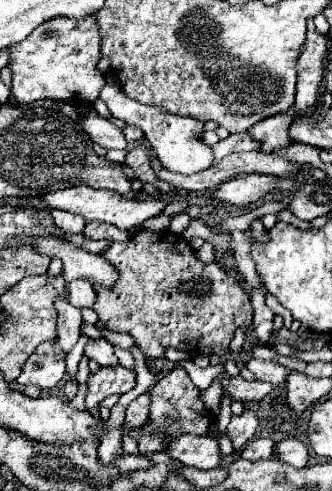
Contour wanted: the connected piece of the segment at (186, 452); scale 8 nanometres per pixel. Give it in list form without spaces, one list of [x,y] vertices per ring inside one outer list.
[[[179,435],[165,449],[169,457],[197,469],[215,469],[221,463],[221,451],[215,437],[199,435]]]

